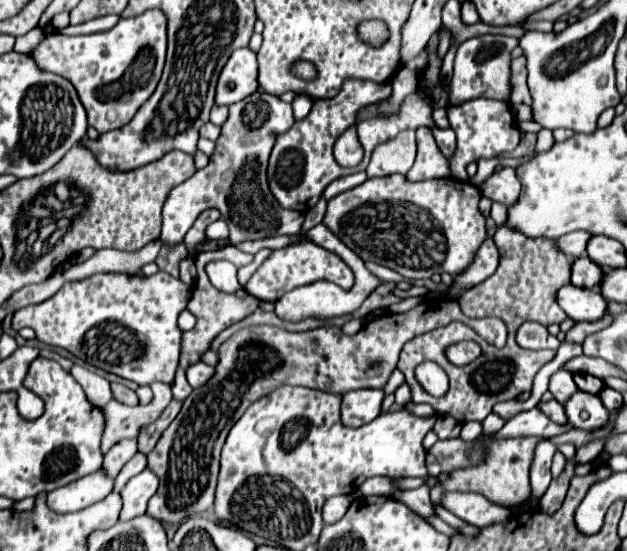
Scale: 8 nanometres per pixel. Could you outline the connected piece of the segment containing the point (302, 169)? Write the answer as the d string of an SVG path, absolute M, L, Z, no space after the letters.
M346 81L344 89L340 89L340 93L336 97L314 101L310 115L302 121L296 121L292 125L292 129L288 129L288 133L284 133L276 139L276 145L274 145L270 161L268 161L268 187L284 209L306 213L318 203L318 199L328 183L332 183L334 179L340 179L344 175L366 169L370 155L364 155L364 159L358 167L344 169L334 159L332 149L334 149L336 139L356 121L358 109L386 99L388 93L392 93L392 87L386 83Z

